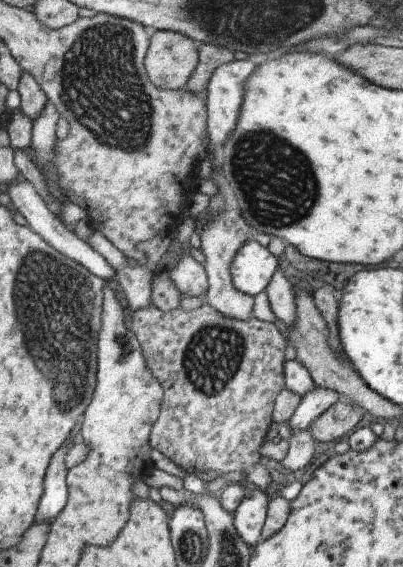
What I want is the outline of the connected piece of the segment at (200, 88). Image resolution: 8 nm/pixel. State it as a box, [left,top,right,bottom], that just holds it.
[186,44,233,96]

